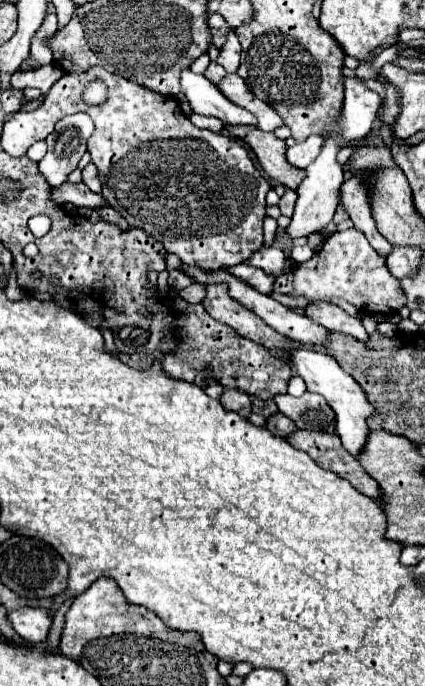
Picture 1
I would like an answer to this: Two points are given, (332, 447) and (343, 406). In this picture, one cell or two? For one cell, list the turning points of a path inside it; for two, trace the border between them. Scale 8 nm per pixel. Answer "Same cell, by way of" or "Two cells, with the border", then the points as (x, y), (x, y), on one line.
Two cells, with the border (335, 433), (338, 433), (338, 436), (341, 438), (344, 448), (352, 456), (357, 457)

